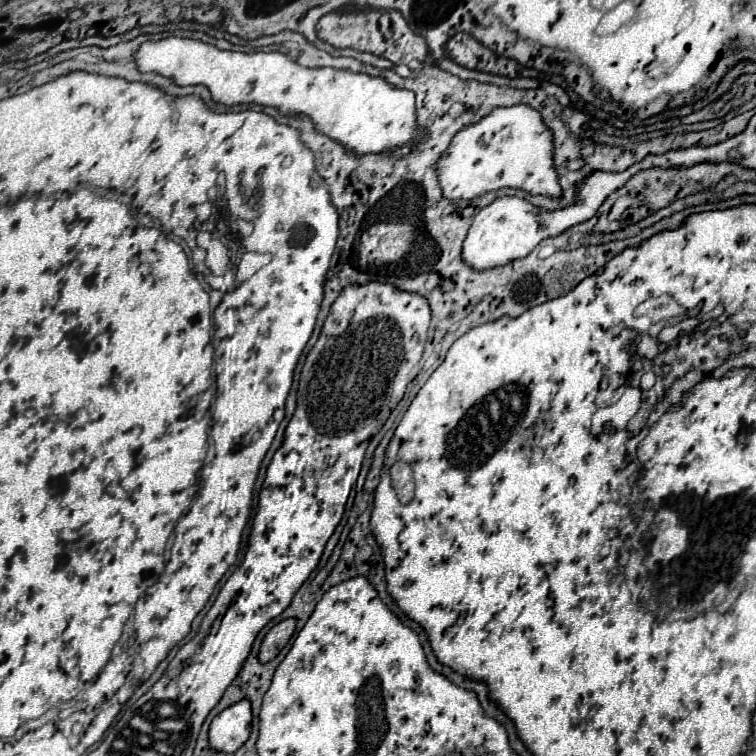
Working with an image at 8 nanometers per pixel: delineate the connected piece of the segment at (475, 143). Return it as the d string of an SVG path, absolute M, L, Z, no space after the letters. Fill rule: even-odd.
M515 104L515 106L499 106L493 108L487 116L483 116L477 124L463 126L451 140L449 148L437 160L437 178L443 190L443 198L447 200L473 200L487 192L499 188L521 188L533 196L543 194L551 198L561 196L559 176L555 176L553 166L553 136L551 130L543 124L539 110L531 108L529 104Z

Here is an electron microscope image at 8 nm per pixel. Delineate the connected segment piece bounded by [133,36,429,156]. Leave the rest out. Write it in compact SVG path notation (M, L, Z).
M177 36L143 42L133 58L141 72L167 76L179 86L203 84L211 92L211 98L223 106L259 104L273 106L283 116L309 116L317 132L343 144L355 156L393 152L403 144L417 146L429 136L427 128L417 126L415 94L369 74L329 66L303 68L281 52L231 52L201 40Z

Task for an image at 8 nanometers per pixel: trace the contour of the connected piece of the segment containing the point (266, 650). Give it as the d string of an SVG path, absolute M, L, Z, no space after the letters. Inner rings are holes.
M287 618L267 632L267 636L261 642L261 650L259 650L259 660L263 664L273 660L279 654L279 650L289 642L289 638L295 632L295 622L297 622L295 618Z

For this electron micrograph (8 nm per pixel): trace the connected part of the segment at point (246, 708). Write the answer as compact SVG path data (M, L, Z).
M241 700L217 714L209 726L209 744L219 752L237 752L251 732L251 704Z

